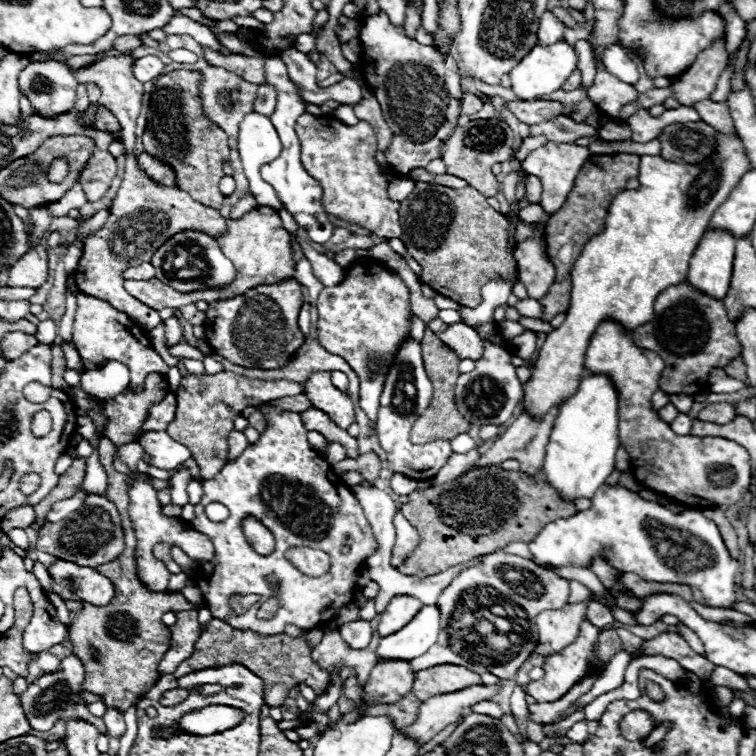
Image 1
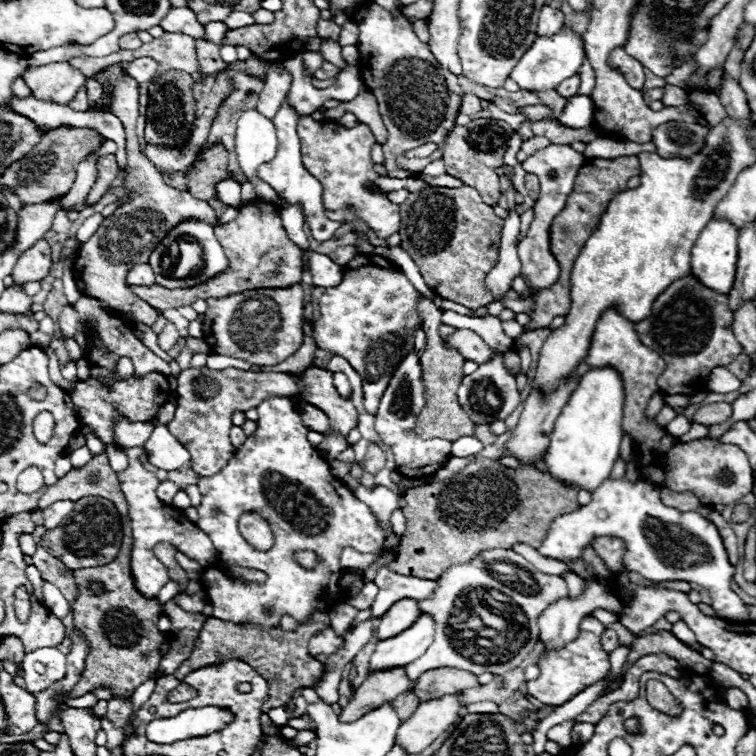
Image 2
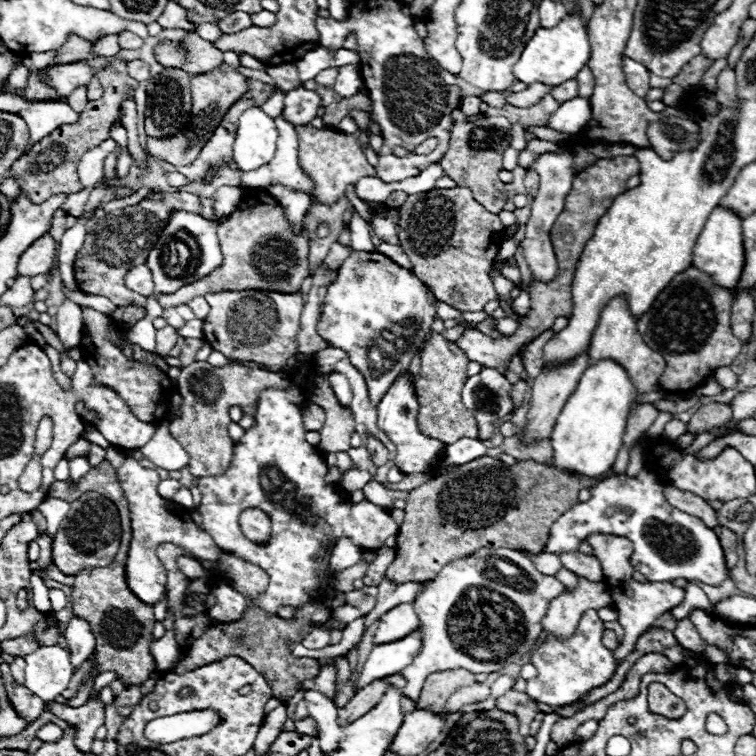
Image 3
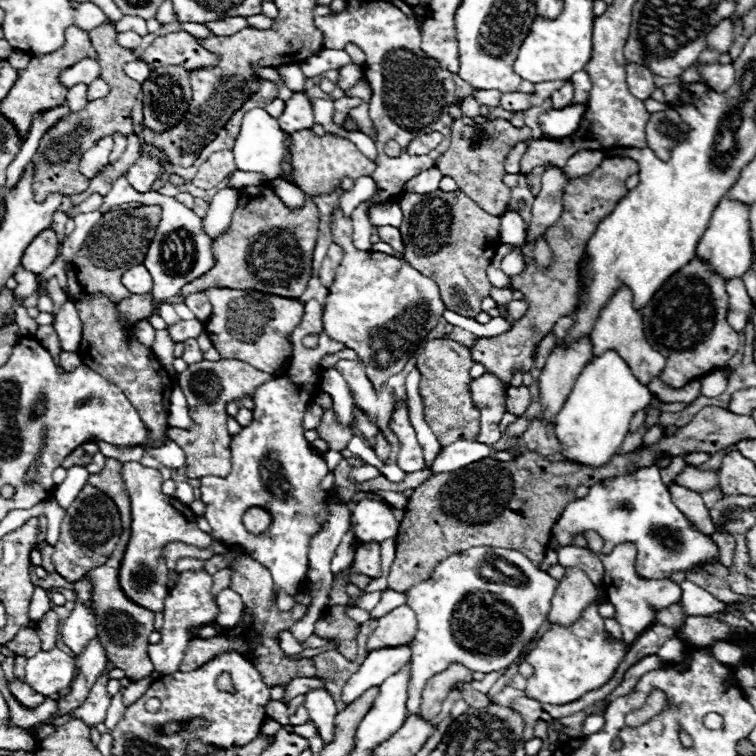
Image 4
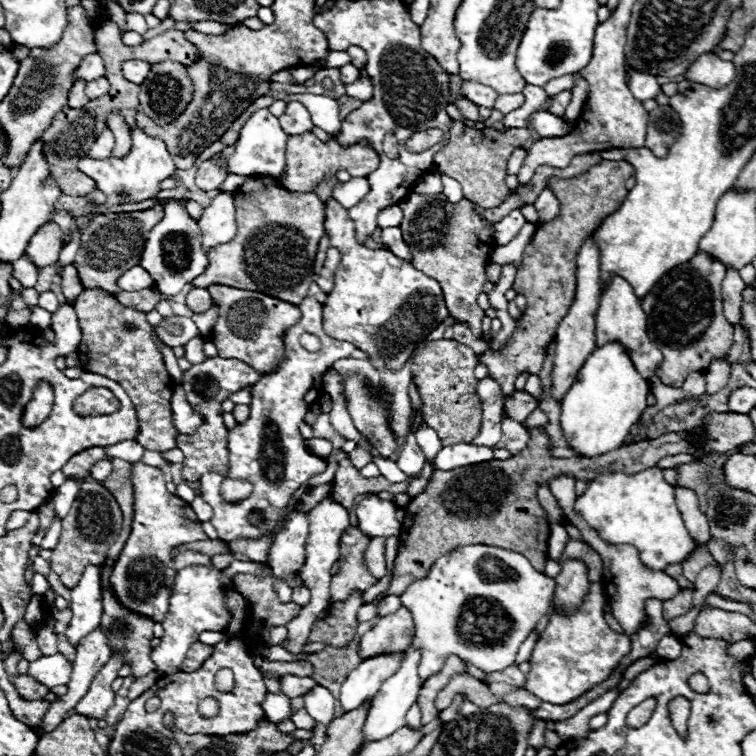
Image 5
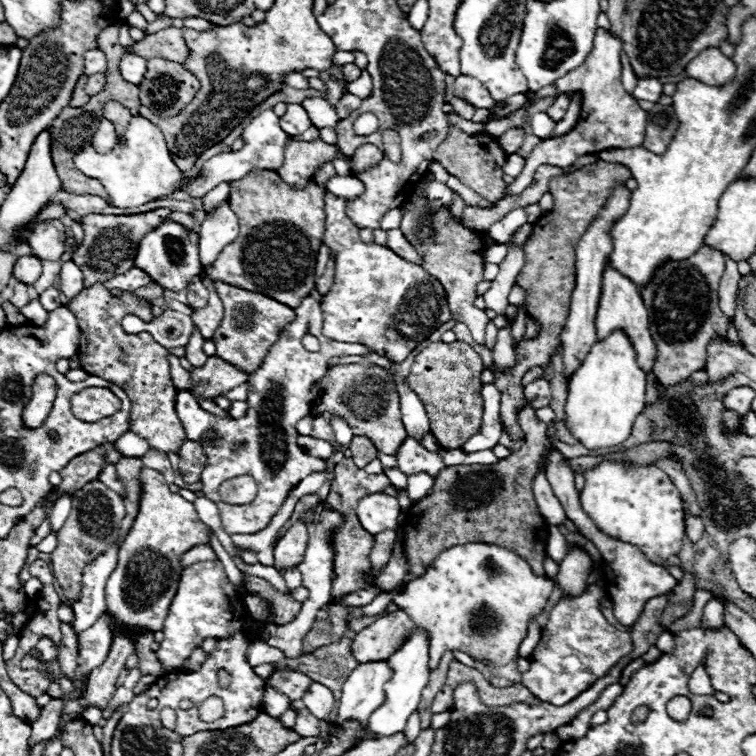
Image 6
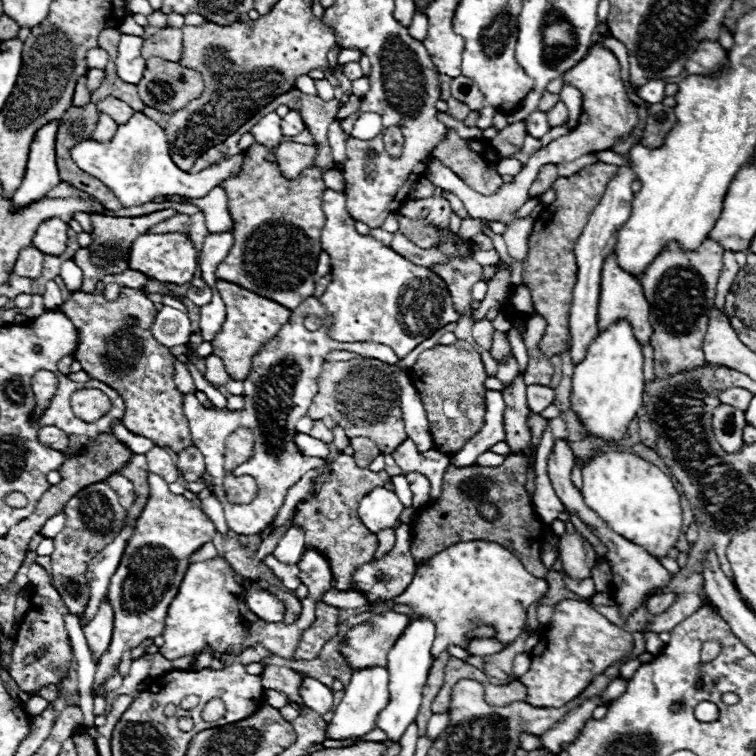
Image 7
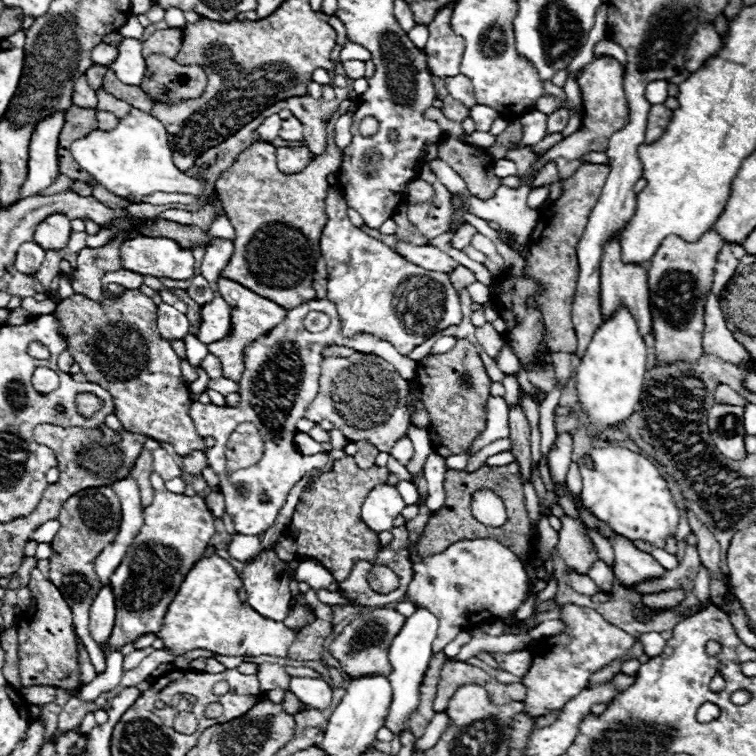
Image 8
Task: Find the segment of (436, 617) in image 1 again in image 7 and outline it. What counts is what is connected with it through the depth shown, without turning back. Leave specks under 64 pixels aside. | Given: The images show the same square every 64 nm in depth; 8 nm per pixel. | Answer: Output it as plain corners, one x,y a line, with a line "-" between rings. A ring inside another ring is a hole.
366,668
366,670
354,672
350,682
344,688
344,698
334,710
334,716
328,724
326,738
344,742
348,738
362,738
364,734
372,732
376,728
376,718
382,712
382,708
386,708
388,700
390,700
390,692
388,692
388,670
386,668

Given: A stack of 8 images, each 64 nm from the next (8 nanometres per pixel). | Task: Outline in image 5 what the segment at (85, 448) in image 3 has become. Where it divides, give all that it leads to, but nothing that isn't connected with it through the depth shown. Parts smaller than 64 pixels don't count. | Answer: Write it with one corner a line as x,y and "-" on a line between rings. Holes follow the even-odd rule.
102,446
88,448
86,452
80,452
80,454
72,456
72,458
64,464
62,472
66,474
66,478
74,476
74,478
86,480
86,478
90,478
90,470
92,470
92,466
94,466
98,460
112,460

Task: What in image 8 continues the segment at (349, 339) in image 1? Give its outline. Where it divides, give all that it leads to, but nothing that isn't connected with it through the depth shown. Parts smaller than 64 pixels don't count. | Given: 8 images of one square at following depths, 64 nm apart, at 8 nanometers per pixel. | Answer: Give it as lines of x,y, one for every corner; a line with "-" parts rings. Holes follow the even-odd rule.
330,186
328,196
326,196
326,212
328,212
328,222
324,226
324,232
320,236
320,252
326,260
326,270
328,270
328,296
338,312
340,320
344,326
344,336
356,336
360,332
368,332
380,340
386,340
398,348
404,356
410,354
416,346
420,346
424,340
434,336
436,332
456,326
462,320
460,304
456,290
444,272
430,272
426,268
420,268
394,250
390,250
384,242
368,236
362,232
362,228
354,226
350,218
346,216
346,200
342,192
334,186

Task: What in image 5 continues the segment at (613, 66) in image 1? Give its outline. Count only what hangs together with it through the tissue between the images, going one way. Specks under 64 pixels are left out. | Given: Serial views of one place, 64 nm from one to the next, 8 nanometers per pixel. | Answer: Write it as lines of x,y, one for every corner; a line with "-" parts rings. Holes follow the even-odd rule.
632,70
632,82
628,84
628,88
640,102
650,100
650,98
654,100
656,94
660,92
660,84
658,84
656,76
642,74
642,72
636,72
636,70

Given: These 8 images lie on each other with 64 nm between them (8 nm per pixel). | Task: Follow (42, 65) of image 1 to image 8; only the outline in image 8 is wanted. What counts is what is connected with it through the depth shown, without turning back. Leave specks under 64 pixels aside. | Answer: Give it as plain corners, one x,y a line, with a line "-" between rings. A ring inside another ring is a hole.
104,42
98,44
98,48
92,50
92,62
94,62
94,64
108,66
110,62
116,60
116,56
118,56
118,46
120,46
120,44
114,44
114,46
104,44

